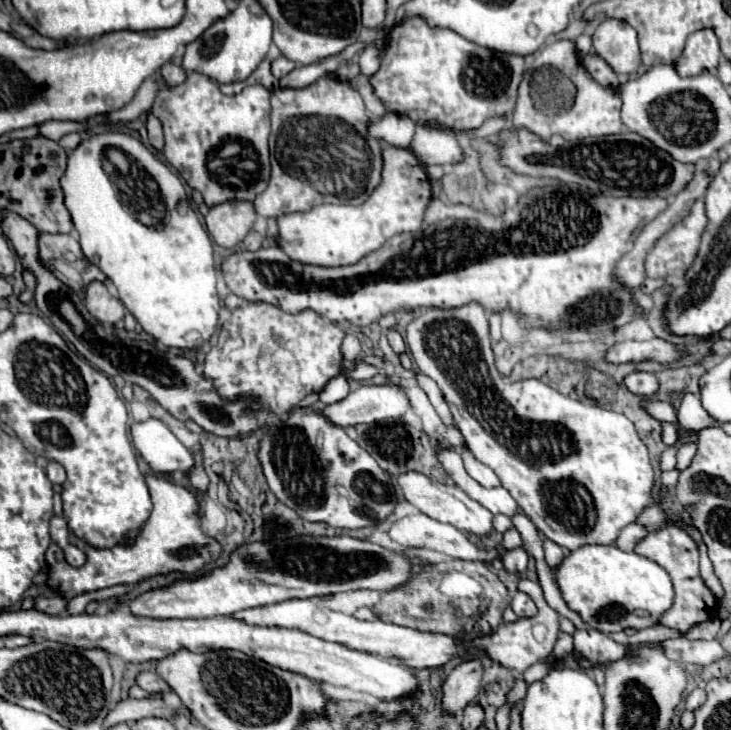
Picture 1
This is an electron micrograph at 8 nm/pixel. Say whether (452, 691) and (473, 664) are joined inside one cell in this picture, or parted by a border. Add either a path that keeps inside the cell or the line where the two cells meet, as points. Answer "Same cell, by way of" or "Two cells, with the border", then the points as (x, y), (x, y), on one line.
Same cell, by way of (453, 683)

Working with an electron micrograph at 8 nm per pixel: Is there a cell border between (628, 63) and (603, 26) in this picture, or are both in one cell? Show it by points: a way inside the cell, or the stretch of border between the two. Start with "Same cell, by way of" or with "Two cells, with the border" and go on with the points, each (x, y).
Same cell, by way of (619, 42)

